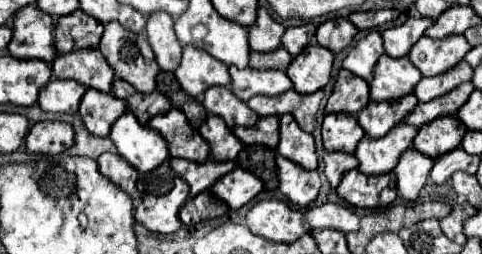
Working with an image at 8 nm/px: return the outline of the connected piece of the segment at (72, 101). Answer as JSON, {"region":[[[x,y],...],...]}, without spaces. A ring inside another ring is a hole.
{"region":[[[52,79],[40,91],[38,105],[44,111],[52,111],[52,113],[76,113],[84,91],[86,91],[86,87],[78,85],[78,81]]]}

